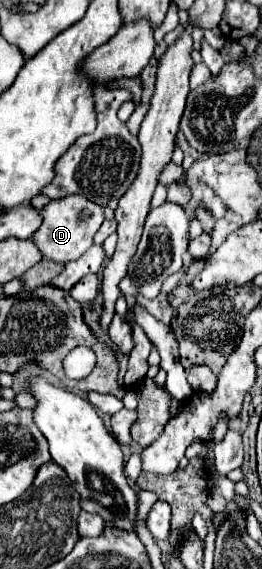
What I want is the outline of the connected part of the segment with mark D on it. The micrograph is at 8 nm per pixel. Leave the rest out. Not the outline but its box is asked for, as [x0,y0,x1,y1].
[32,195,104,263]

